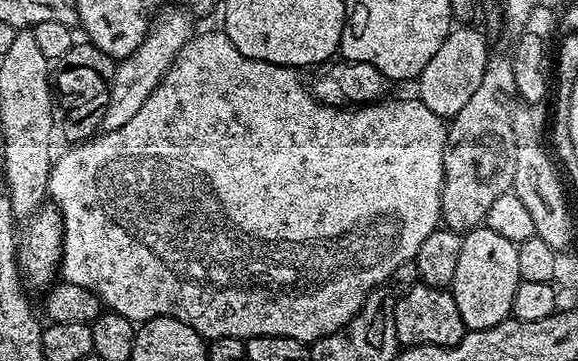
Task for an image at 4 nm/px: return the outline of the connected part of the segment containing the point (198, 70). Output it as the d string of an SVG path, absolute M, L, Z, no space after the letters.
M223 30L216 32L204 32L193 35L188 44L181 50L180 55L175 60L174 65L165 74L164 79L157 86L153 93L147 98L145 105L138 110L138 114L131 118L126 126L121 126L118 130L100 132L92 136L91 139L77 143L69 152L64 152L55 157L52 173L48 176L48 193L51 203L60 210L60 217L64 223L64 253L60 256L59 275L67 283L74 286L82 286L90 290L94 295L99 296L100 303L105 309L122 314L130 318L133 322L143 322L153 320L159 316L173 316L186 326L207 338L209 341L222 338L223 336L239 336L247 338L258 334L278 334L279 336L289 336L298 338L305 342L320 340L323 336L329 336L331 332L337 332L343 324L348 324L354 314L364 304L365 298L373 288L381 287L402 266L407 260L415 260L418 254L418 246L430 238L430 234L436 228L441 227L440 203L442 202L442 182L444 181L444 147L448 141L448 130L445 117L434 114L434 110L426 110L426 106L419 98L412 100L392 100L387 102L365 103L363 106L343 106L332 107L321 104L311 93L309 85L304 82L303 76L297 69L285 68L283 64L271 64L262 62L254 58L246 58L230 42L230 38Z

